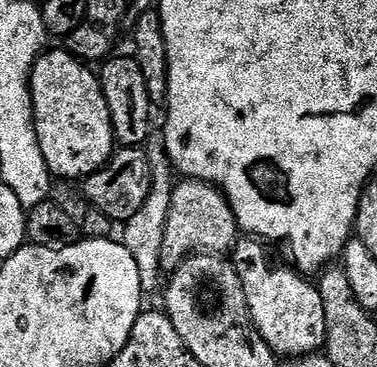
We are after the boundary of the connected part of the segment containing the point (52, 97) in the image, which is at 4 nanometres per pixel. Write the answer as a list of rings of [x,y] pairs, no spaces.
[[[57,46],[54,52],[42,52],[41,57],[33,63],[33,73],[29,79],[35,134],[39,134],[39,150],[43,150],[43,158],[50,173],[65,182],[80,182],[85,177],[95,174],[95,170],[109,162],[115,151],[111,110],[101,89],[98,73],[94,69],[92,72],[89,68],[92,67],[88,63],[78,60],[76,56],[65,51],[64,47]]]

